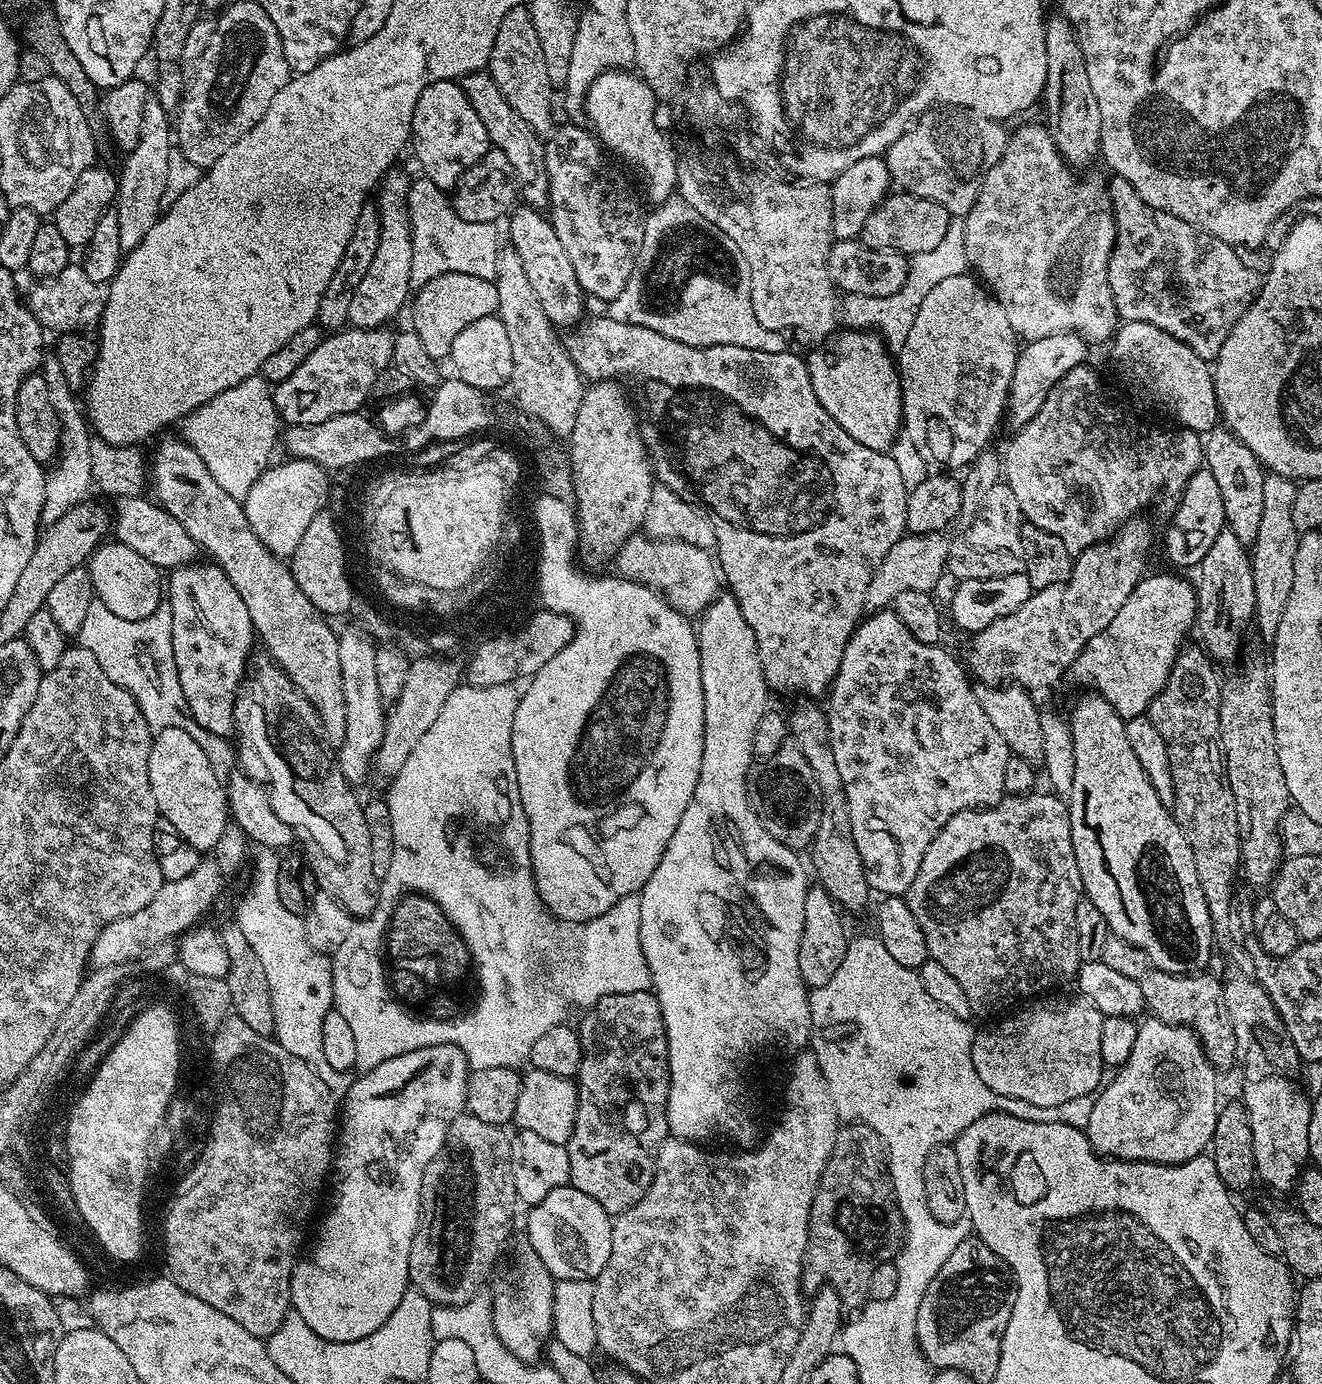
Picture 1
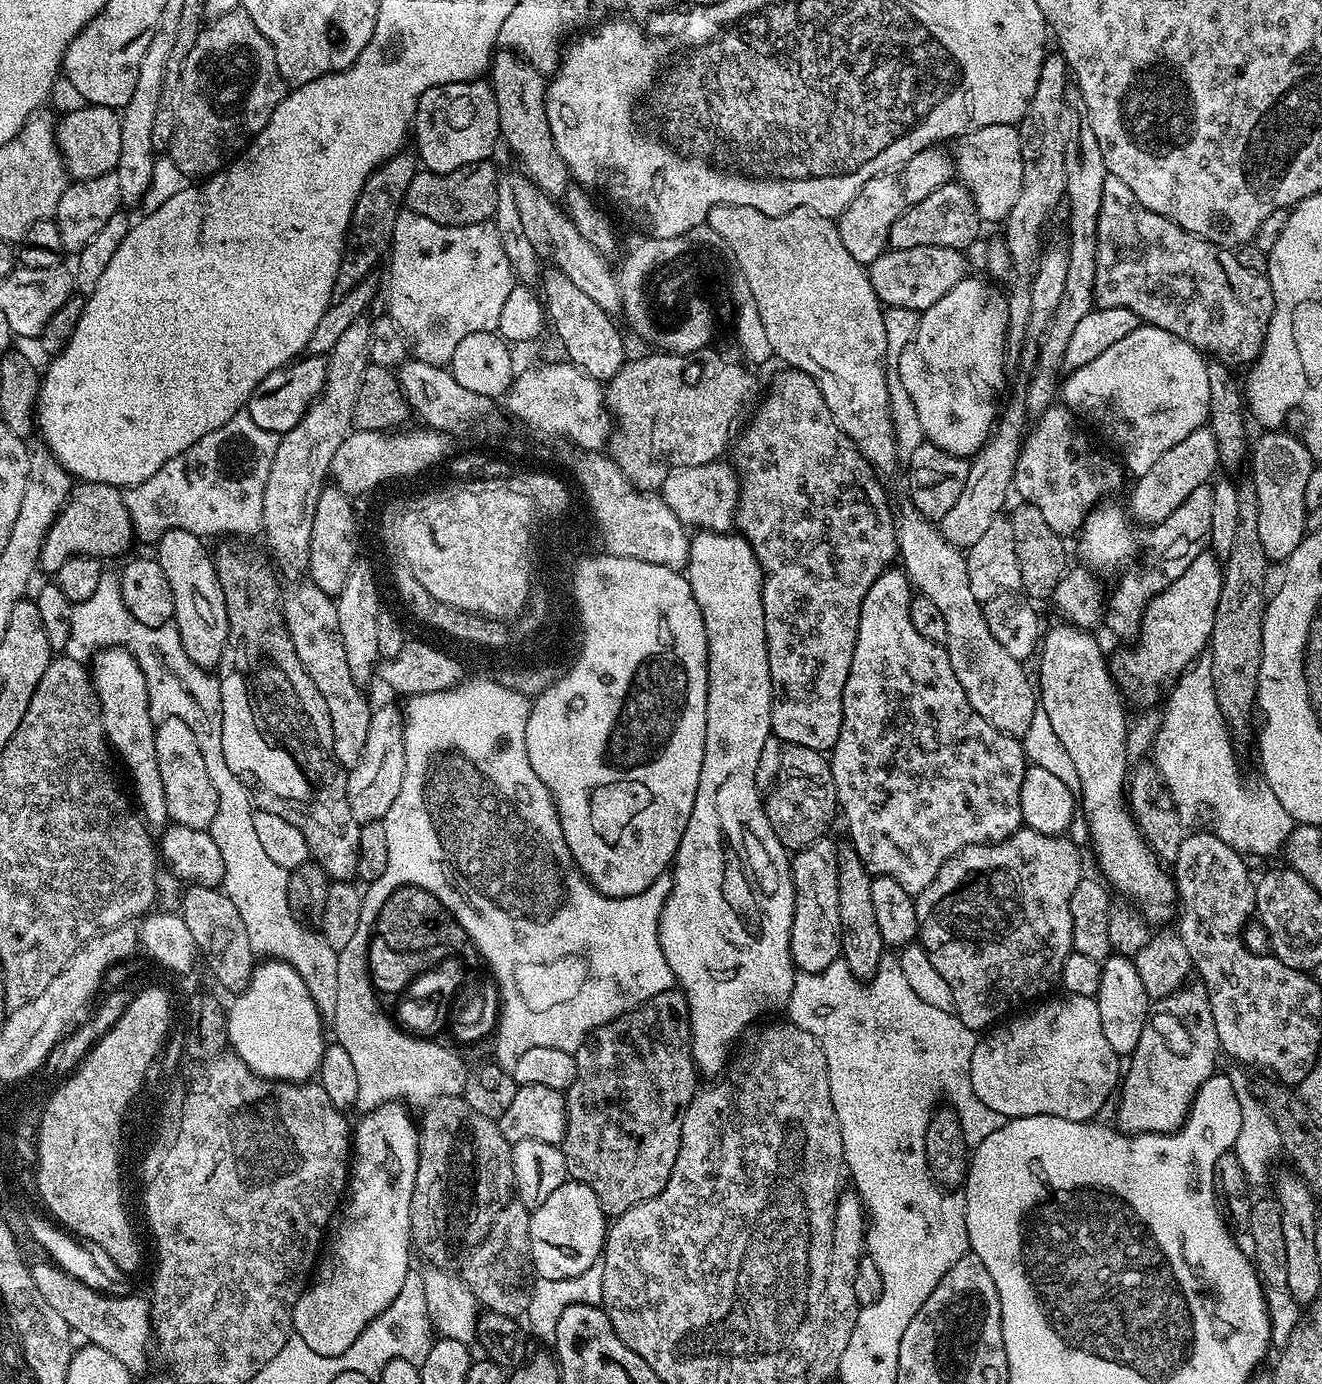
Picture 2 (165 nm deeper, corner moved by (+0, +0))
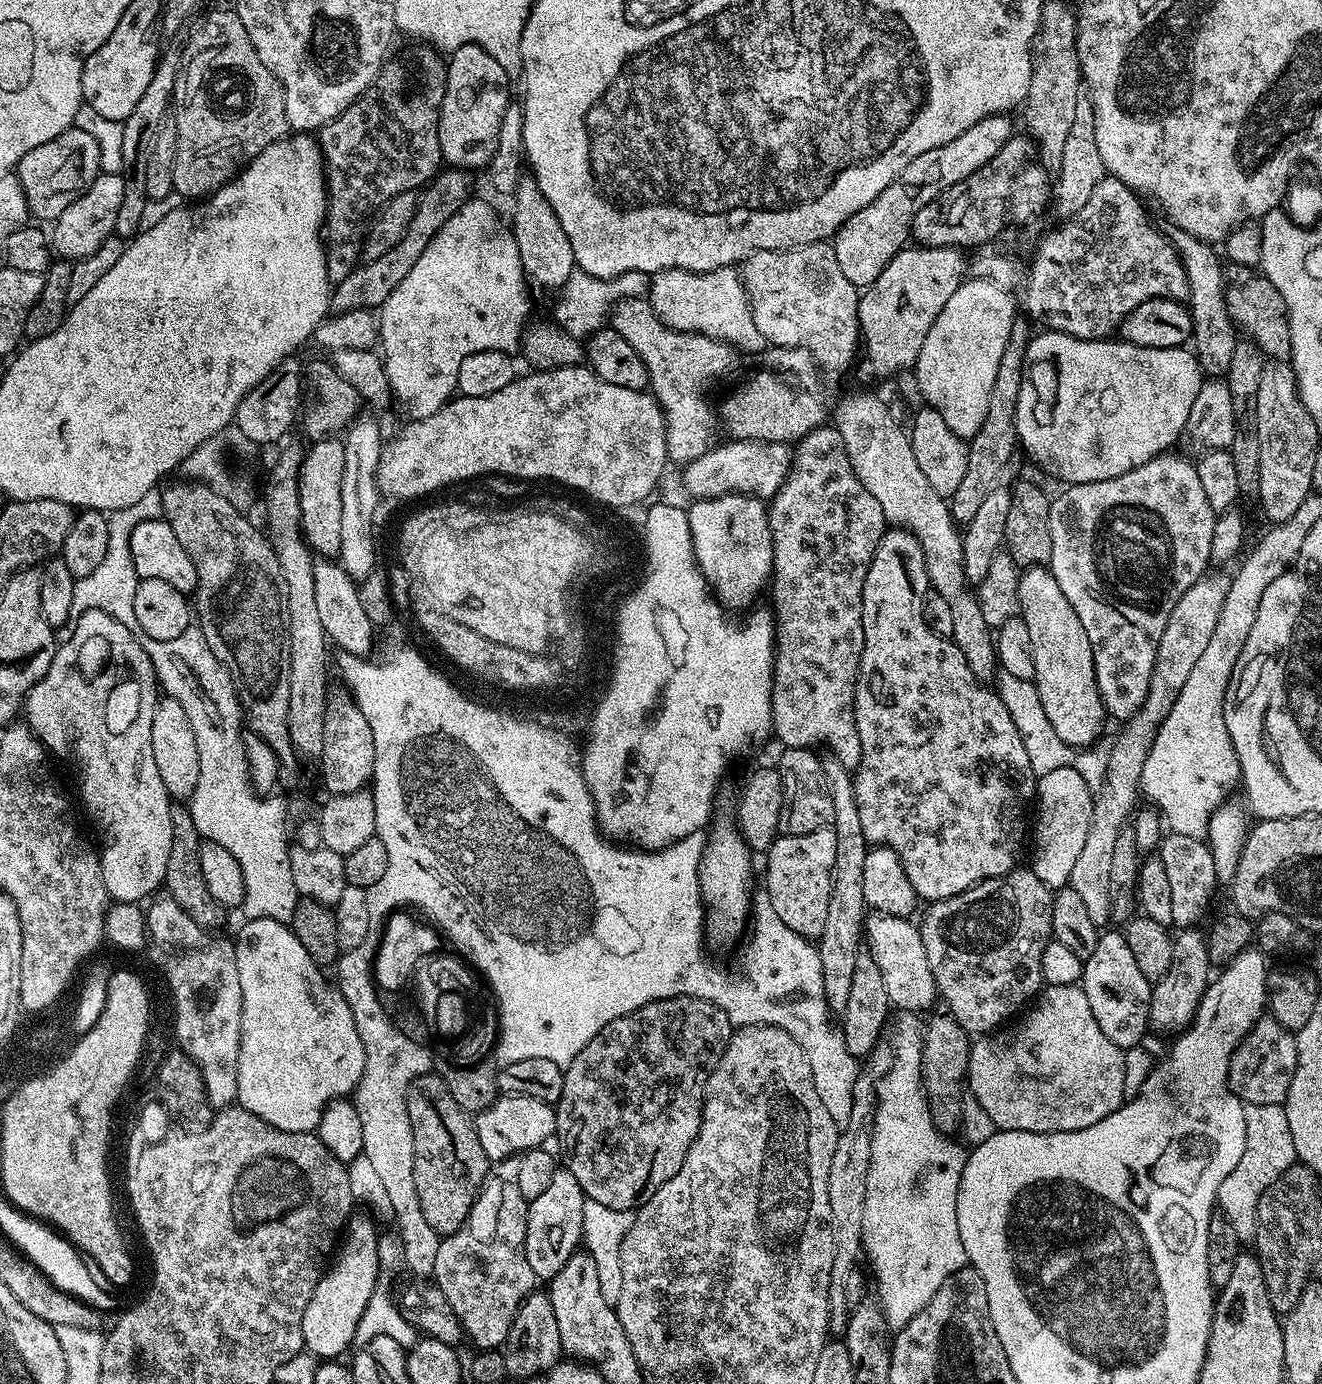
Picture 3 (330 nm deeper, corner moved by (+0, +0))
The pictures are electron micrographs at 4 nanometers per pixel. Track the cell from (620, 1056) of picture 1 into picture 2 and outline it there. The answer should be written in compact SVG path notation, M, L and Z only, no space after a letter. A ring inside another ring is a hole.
M673 986L670 990L640 1004L634 1010L598 1026L584 1039L582 1046L574 1054L578 1074L574 1074L574 1082L566 1090L568 1117L566 1118L566 1134L562 1147L569 1177L577 1180L580 1184L590 1186L590 1190L594 1190L605 1217L621 1216L626 1210L630 1210L630 1206L638 1206L638 1202L646 1202L646 1198L654 1198L666 1186L666 1182L670 1178L670 1170L674 1170L674 1158L678 1158L678 1146L682 1138L682 1118L698 1091L698 1083L696 1084L698 1073L692 1057L691 1039L692 1035L688 1025L688 1003L679 987Z

